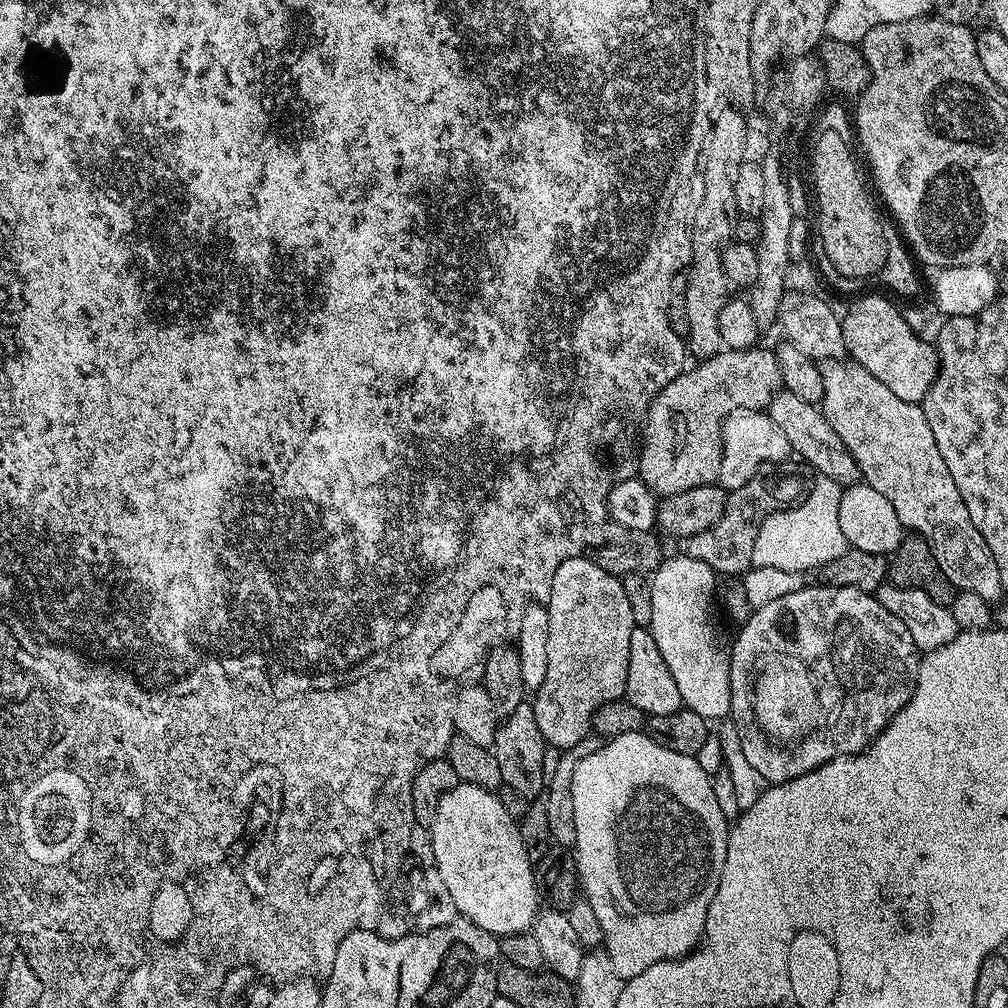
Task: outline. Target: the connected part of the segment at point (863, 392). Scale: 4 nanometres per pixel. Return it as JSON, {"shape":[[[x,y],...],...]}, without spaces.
{"shape":[[[828,362],[823,365],[822,411],[830,426],[834,426],[834,434],[838,434],[842,442],[846,442],[846,450],[850,450],[863,483],[874,486],[874,490],[878,490],[878,494],[882,494],[882,498],[886,498],[886,502],[894,506],[894,514],[898,514],[898,522],[905,530],[922,537],[928,543],[934,554],[934,562],[938,562],[942,574],[950,578],[956,589],[978,594],[987,602],[1001,599],[1005,593],[1002,590],[1002,578],[998,578],[998,562],[994,562],[994,554],[990,554],[986,538],[978,534],[978,526],[970,522],[970,510],[966,510],[966,502],[962,502],[962,494],[958,494],[958,486],[954,486],[954,477],[934,442],[934,430],[930,430],[930,422],[926,422],[923,407],[920,404],[902,402],[902,398],[897,398],[861,364],[848,364]]]}

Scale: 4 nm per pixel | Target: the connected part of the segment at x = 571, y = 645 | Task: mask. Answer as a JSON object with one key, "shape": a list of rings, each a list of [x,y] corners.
{"shape":[[[587,555],[571,556],[566,562],[562,562],[562,566],[558,566],[558,570],[554,574],[554,582],[550,586],[550,594],[546,598],[546,607],[548,617],[550,618],[550,638],[546,645],[546,678],[542,682],[542,686],[535,689],[534,696],[536,700],[531,701],[534,710],[534,718],[538,718],[538,730],[542,730],[542,738],[545,745],[556,747],[556,750],[563,750],[574,746],[578,742],[585,740],[592,732],[592,715],[606,702],[614,702],[624,696],[626,690],[626,670],[630,666],[630,634],[636,629],[634,622],[634,614],[630,614],[630,601],[626,598],[626,590],[624,589],[623,579],[614,574],[610,574],[606,570],[602,570],[602,566],[598,566],[596,561]]]}

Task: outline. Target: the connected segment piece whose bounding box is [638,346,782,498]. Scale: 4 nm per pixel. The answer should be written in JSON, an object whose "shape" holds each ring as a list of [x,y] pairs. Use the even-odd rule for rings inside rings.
{"shape":[[[753,346],[747,351],[721,350],[717,352],[715,356],[711,356],[710,359],[699,361],[699,363],[695,365],[697,368],[689,367],[687,370],[681,372],[678,378],[674,378],[674,382],[670,382],[654,397],[654,399],[652,399],[652,405],[648,407],[646,423],[642,428],[642,447],[638,452],[638,476],[651,492],[656,493],[657,497],[663,498],[666,496],[673,496],[674,494],[682,494],[682,490],[694,490],[694,486],[717,483],[720,478],[722,430],[724,429],[724,420],[726,417],[728,417],[731,412],[759,412],[767,409],[768,405],[772,402],[773,395],[781,391],[780,366],[776,361],[775,351],[768,349],[767,352],[766,349],[760,347],[761,346]]]}

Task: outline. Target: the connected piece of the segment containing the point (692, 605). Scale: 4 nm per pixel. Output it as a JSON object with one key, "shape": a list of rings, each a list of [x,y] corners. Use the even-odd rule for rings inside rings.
{"shape":[[[683,554],[665,557],[651,579],[653,613],[649,632],[678,685],[683,705],[709,722],[725,719],[732,708],[729,658],[731,653],[718,642],[712,622],[712,602],[717,573],[706,562]]]}

